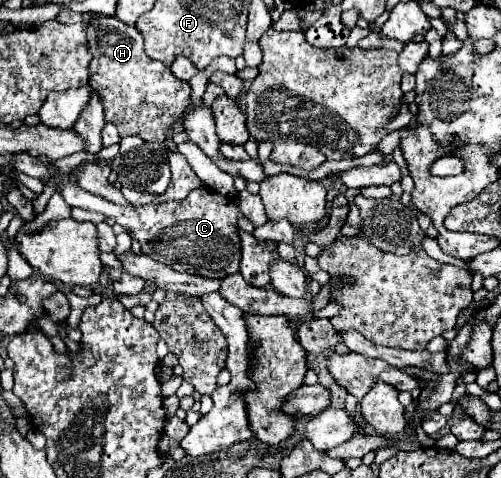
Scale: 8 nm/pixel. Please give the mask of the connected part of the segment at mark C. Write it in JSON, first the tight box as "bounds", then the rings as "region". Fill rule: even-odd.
{"bounds":[57,176,241,278],"region":[[[69,176],[59,178],[57,190],[69,206],[79,206],[89,212],[105,214],[115,218],[117,224],[127,228],[133,238],[139,240],[141,252],[157,258],[159,262],[173,266],[173,270],[199,274],[205,278],[227,278],[239,272],[241,262],[241,238],[237,228],[237,218],[241,216],[239,206],[233,198],[211,192],[209,188],[197,188],[187,194],[181,202],[165,204],[145,204],[145,206],[117,206],[81,190],[77,184],[69,182]]]}

